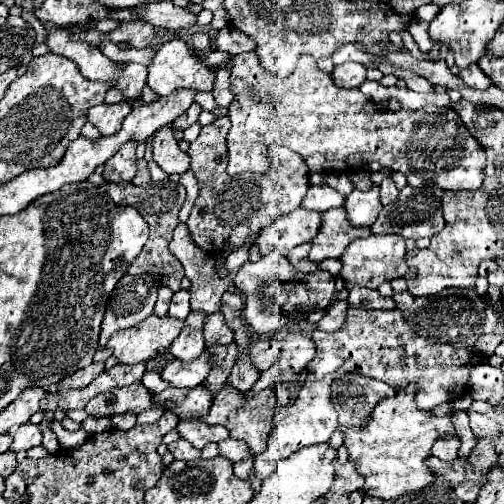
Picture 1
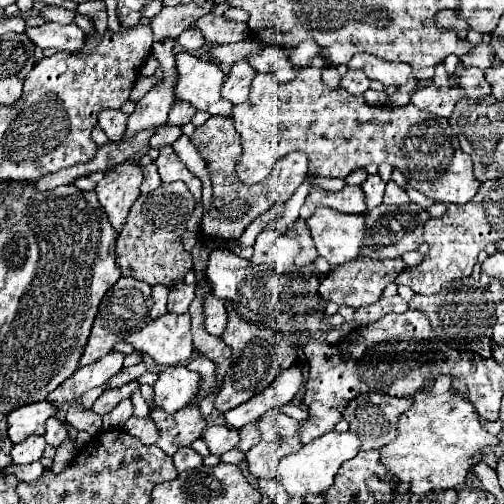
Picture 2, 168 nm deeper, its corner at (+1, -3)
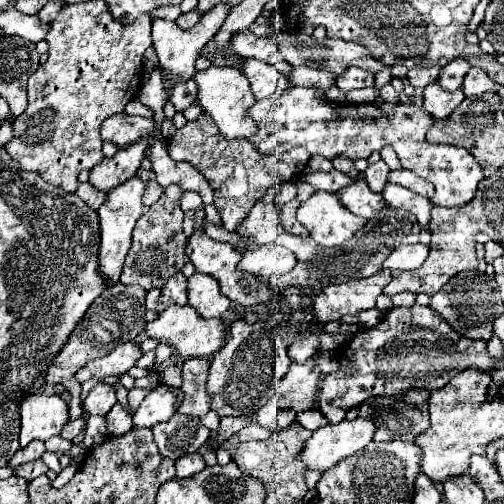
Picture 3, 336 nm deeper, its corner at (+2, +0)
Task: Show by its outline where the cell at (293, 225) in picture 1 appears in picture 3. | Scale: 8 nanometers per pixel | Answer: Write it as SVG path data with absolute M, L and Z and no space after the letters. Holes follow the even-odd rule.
M267 244L253 252L243 252L243 260L239 264L239 270L251 272L255 276L269 278L273 274L287 274L295 268L297 260L293 252L279 244Z

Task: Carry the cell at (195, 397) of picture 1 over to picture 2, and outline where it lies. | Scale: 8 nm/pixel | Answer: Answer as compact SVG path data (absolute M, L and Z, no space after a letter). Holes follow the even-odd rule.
M142 385L140 393L150 407L150 419L160 429L160 439L156 445L166 455L172 455L178 447L190 447L192 441L202 437L206 429L206 419L196 405L186 405L178 413L162 413L162 409L154 409L152 405L154 393L150 385Z

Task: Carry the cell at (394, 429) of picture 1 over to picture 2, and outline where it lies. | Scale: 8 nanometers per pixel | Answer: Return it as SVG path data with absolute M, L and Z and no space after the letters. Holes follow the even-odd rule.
M440 375L434 381L432 387L428 387L424 391L418 391L412 397L414 399L412 407L402 417L398 417L396 441L390 443L390 445L380 447L380 463L390 471L392 479L396 483L398 481L408 483L410 493L420 495L420 493L428 493L428 491L454 489L454 487L462 485L468 471L470 471L470 467L480 461L480 451L490 443L498 443L496 435L490 435L486 429L482 429L474 405L468 399L464 399L460 395L454 395L450 391L450 383L452 383L452 377Z

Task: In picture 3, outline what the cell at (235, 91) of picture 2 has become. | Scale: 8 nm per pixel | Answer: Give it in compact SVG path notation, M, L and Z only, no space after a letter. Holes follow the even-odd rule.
M245 60L243 66L243 74L249 78L251 82L251 90L255 94L257 100L263 100L275 92L285 92L291 90L293 82L289 78L285 78L283 74L279 74L271 64L265 64L261 60Z

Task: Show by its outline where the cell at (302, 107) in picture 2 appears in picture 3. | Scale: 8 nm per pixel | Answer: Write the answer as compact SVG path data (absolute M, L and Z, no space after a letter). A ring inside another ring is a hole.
M293 88L287 94L271 94L269 98L255 102L249 108L249 116L259 124L257 134L249 138L257 146L257 150L265 154L285 152L293 146L303 146L311 154L321 154L327 160L335 156L347 156L351 160L369 158L373 150L381 150L383 146L393 146L401 166L415 172L417 176L429 180L435 186L435 194L431 198L437 206L465 206L471 202L477 184L485 178L477 160L457 146L433 146L427 144L425 134L427 126L433 120L425 112L415 112L413 116L395 114L395 116L379 116L375 106L371 104L333 104L319 98L319 90L315 88Z

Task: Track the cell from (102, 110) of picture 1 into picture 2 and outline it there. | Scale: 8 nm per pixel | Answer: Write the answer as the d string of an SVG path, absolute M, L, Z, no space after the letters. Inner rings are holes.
M102 109L102 113L98 113L98 125L104 129L110 141L120 141L124 137L126 121L128 115L118 109Z

